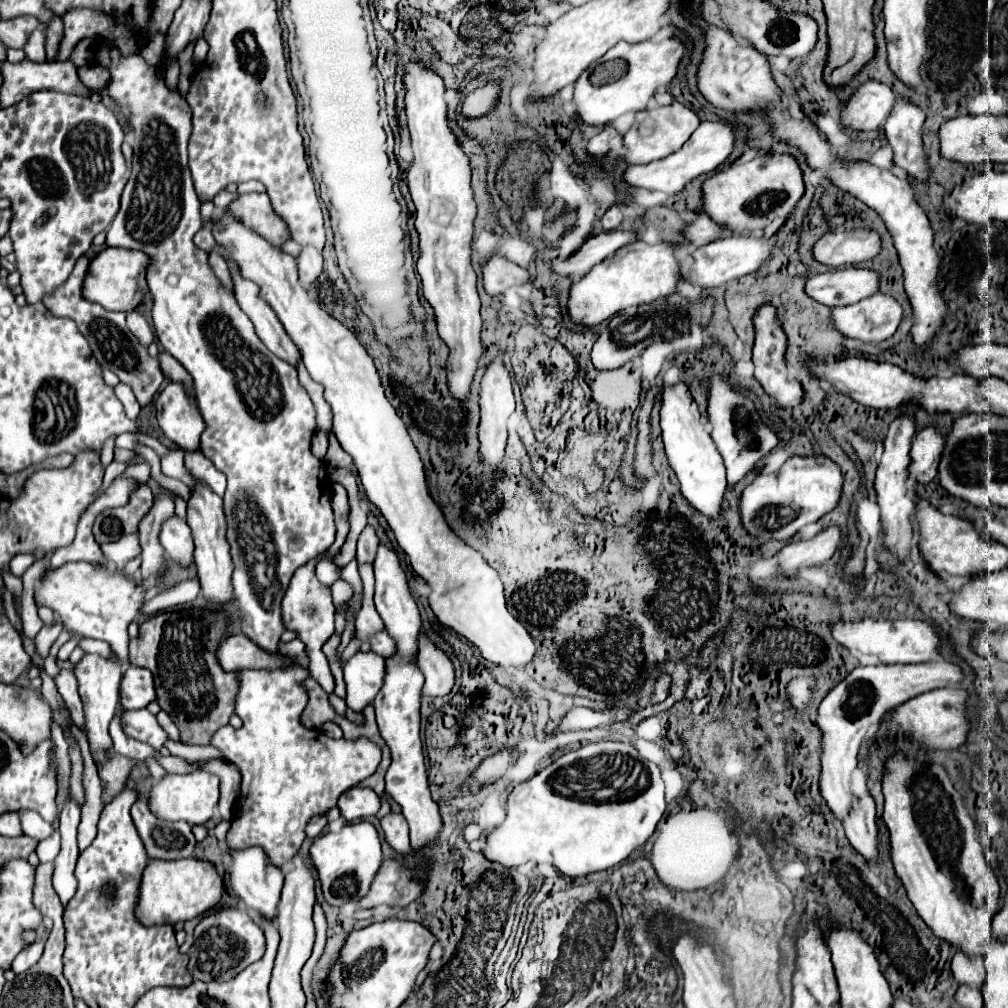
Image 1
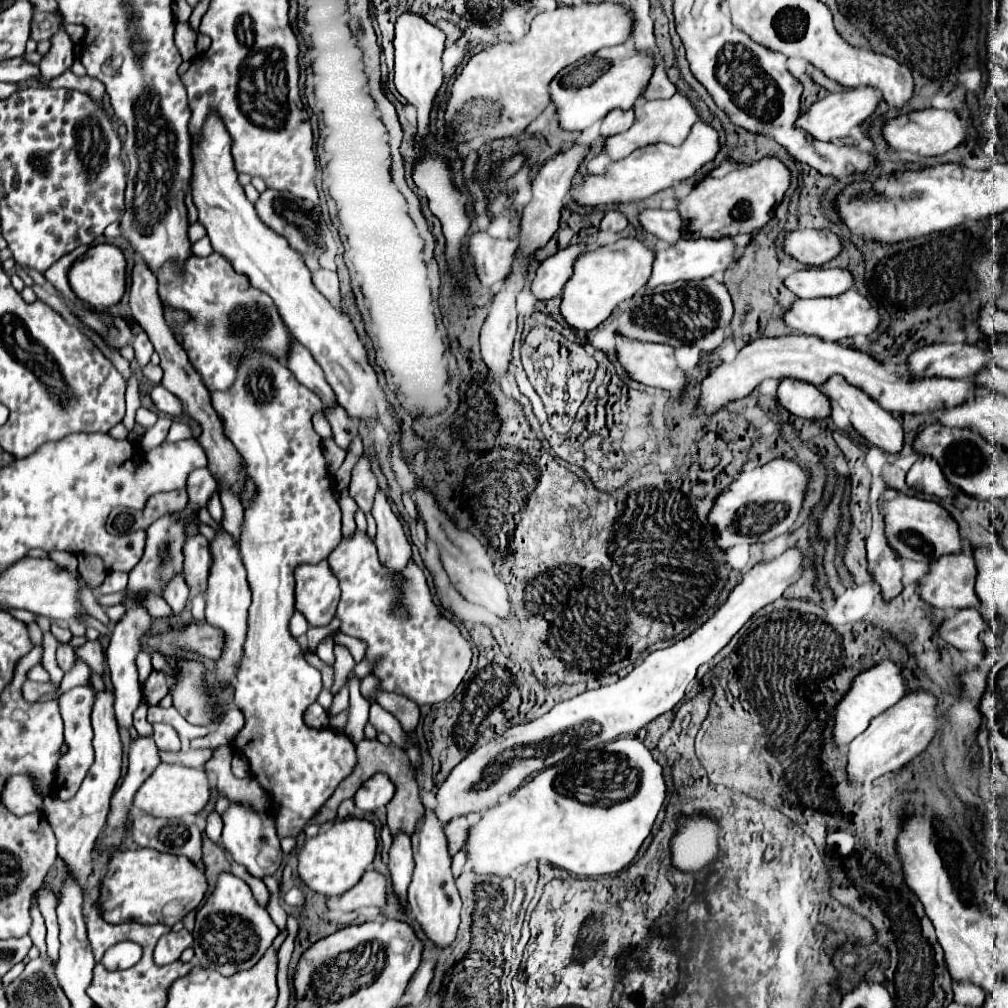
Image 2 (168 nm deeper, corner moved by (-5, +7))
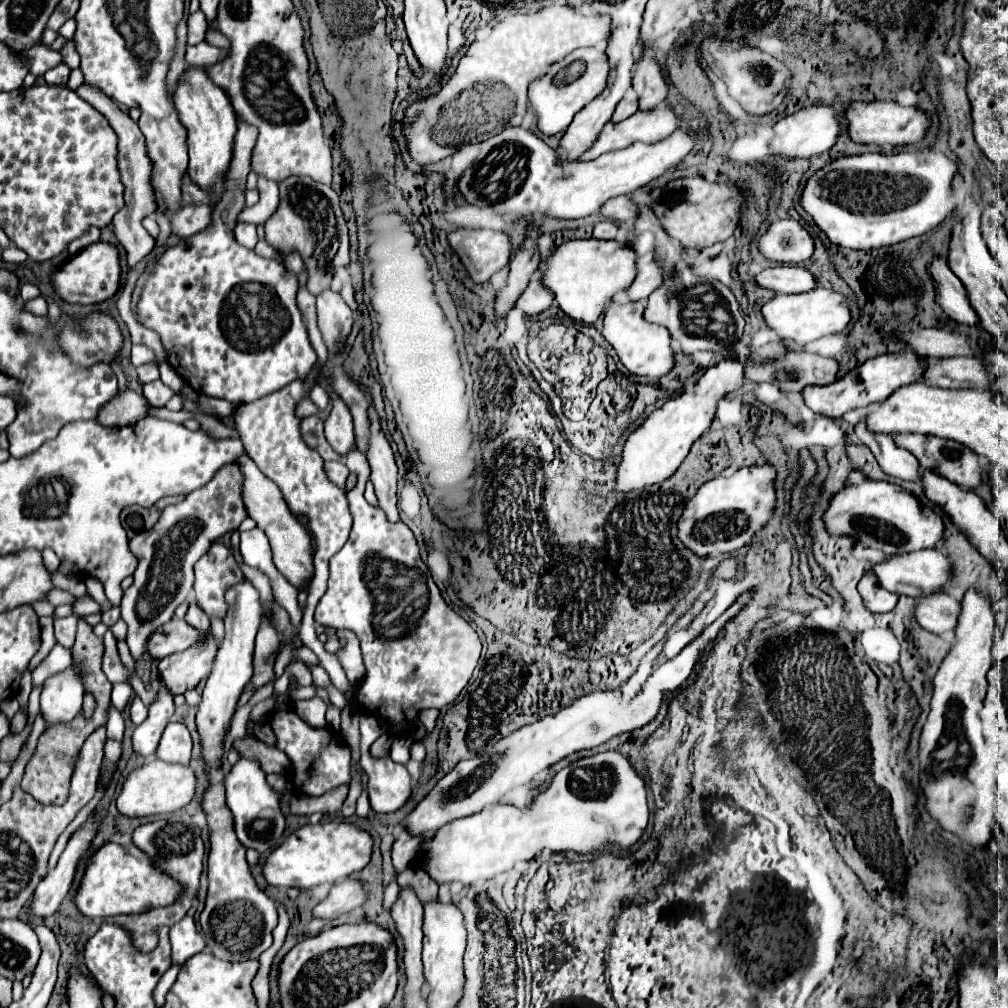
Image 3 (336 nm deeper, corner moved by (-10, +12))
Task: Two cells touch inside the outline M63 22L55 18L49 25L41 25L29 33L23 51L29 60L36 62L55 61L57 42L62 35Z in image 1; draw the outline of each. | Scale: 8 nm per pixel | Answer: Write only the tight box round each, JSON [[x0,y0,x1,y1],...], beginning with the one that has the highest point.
[[41,18,63,61],[23,26,47,62]]

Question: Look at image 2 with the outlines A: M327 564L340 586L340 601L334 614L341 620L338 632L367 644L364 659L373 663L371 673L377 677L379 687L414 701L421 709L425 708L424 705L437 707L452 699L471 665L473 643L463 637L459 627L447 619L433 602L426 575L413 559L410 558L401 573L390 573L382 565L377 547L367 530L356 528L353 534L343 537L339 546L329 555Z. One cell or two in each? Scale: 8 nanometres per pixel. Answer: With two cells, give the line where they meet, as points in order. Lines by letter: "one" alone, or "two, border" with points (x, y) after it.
A: one

